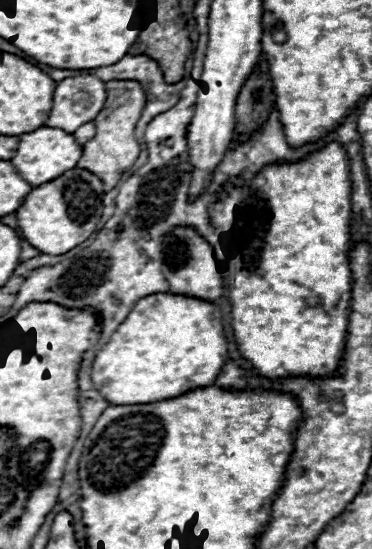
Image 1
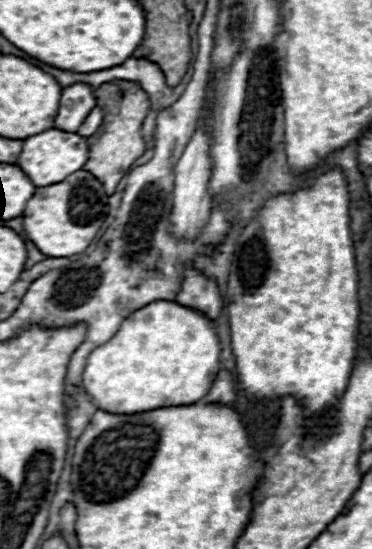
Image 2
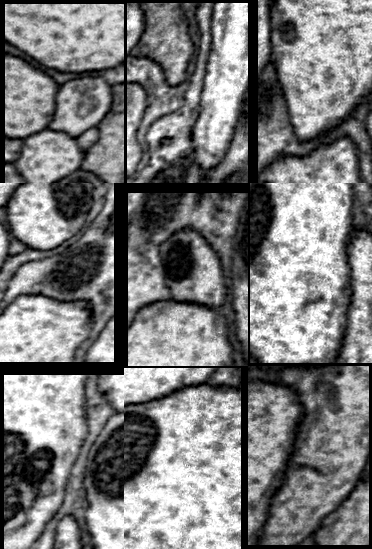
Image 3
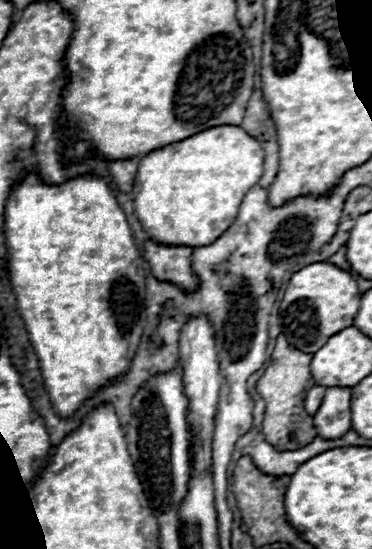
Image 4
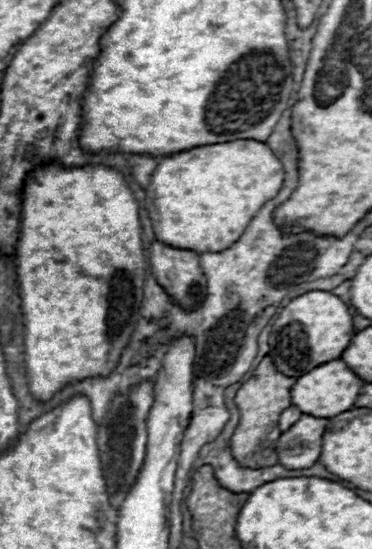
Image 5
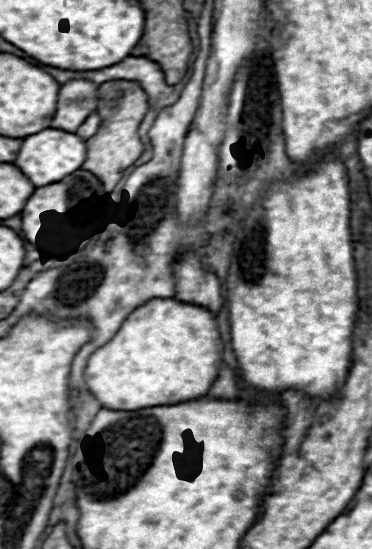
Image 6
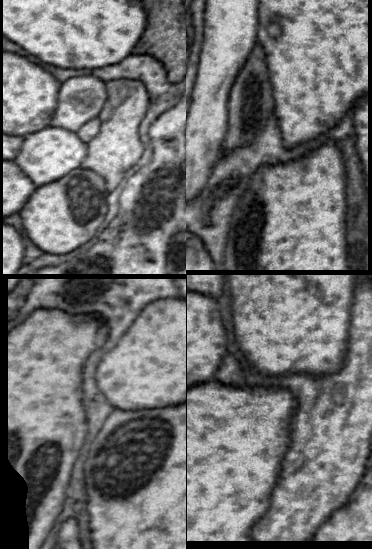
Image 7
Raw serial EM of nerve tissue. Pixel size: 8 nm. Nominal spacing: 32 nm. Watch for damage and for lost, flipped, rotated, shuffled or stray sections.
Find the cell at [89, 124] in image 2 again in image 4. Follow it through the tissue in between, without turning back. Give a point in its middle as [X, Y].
[314, 397]

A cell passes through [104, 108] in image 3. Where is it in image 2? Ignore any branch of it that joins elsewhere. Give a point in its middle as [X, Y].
[77, 101]

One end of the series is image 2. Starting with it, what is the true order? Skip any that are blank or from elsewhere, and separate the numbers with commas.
2, 4, 6, 5, 7, 1, 3

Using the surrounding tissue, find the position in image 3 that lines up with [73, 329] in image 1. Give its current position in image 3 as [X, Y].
[63, 325]

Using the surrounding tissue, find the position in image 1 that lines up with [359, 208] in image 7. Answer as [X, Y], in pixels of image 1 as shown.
[364, 213]

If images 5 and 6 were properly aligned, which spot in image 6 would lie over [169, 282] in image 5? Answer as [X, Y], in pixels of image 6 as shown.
[203, 267]

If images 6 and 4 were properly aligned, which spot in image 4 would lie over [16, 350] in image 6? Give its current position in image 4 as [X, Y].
[334, 162]

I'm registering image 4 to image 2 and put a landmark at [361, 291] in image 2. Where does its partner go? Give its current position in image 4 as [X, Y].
[12, 299]

